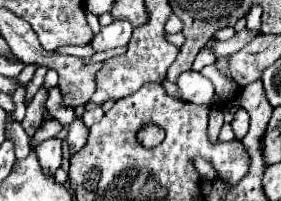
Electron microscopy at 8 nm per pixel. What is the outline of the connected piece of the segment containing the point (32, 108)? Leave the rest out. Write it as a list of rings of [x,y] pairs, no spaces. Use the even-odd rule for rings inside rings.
[[[38,90],[38,94],[34,96],[34,100],[32,100],[30,106],[28,106],[26,118],[22,120],[22,128],[26,130],[28,136],[34,136],[34,132],[40,128],[44,104],[46,104],[46,92],[44,92],[44,90]]]

